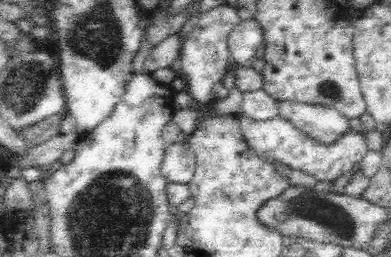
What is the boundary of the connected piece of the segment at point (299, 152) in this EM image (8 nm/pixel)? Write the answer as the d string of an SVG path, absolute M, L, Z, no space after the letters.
M240 114L238 120L244 142L258 158L264 160L269 166L286 165L290 169L308 173L324 185L333 184L341 175L357 170L360 161L369 153L364 133L356 131L356 129L346 128L342 137L335 143L324 145L319 140L301 133L299 129L279 116L265 121L254 121L250 117Z

